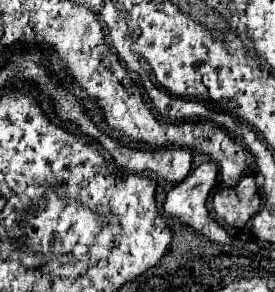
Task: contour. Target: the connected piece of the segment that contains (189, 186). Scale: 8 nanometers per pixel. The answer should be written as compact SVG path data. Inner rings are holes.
M201 162L193 174L189 174L183 182L179 182L165 200L165 214L171 214L175 218L179 218L181 222L189 224L193 230L197 230L201 236L205 236L209 241L225 246L234 246L233 238L219 226L215 226L215 222L211 220L211 214L207 210L207 196L213 190L213 186L217 184L217 174L219 174L219 166L215 162Z

